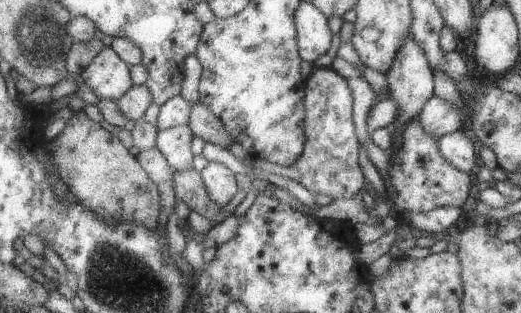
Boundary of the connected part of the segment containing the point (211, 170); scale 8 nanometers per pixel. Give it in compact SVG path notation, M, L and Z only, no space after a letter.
M209 162L201 171L201 174L212 197L221 206L231 202L231 198L239 192L239 184L237 184L235 173L220 162Z

